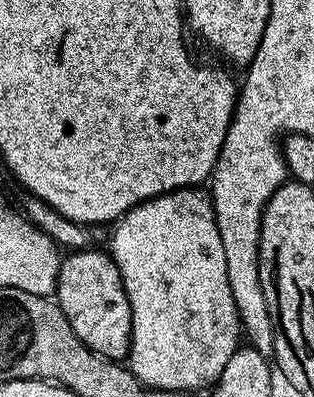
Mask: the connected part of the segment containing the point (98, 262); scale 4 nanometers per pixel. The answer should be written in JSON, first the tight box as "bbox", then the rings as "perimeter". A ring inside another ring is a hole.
{"bbox":[56,247,132,359],"perimeter":[[[93,247],[67,252],[58,272],[56,300],[81,344],[105,357],[122,359],[129,354],[132,311],[122,276],[109,252]]]}

